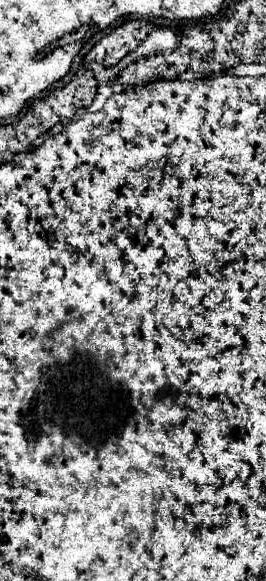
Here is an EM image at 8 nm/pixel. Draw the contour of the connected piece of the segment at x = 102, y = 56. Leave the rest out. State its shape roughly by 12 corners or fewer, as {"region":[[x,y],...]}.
{"region":[[128,20],[90,50],[102,66],[116,66],[152,29]]}

